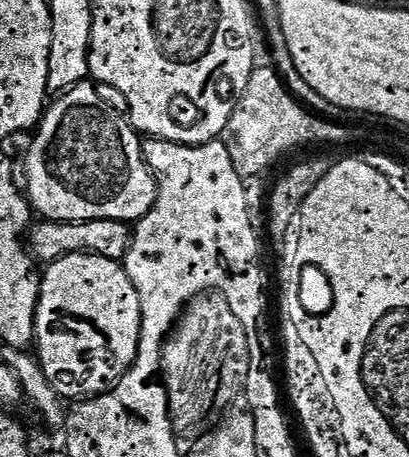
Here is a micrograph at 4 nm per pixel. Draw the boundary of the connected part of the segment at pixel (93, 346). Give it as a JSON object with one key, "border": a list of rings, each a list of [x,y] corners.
{"border":[[[74,252],[62,256],[59,260],[52,260],[46,265],[47,273],[42,273],[39,281],[39,305],[35,311],[35,338],[34,343],[39,344],[38,363],[43,368],[44,376],[60,397],[75,396],[71,398],[90,398],[114,388],[116,382],[131,369],[135,355],[139,349],[139,335],[141,334],[141,302],[137,298],[137,290],[133,282],[127,277],[126,267],[111,256],[94,256],[92,252]]]}

